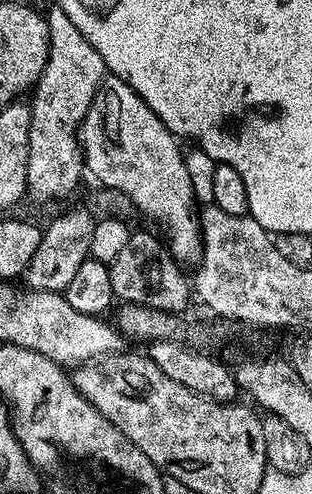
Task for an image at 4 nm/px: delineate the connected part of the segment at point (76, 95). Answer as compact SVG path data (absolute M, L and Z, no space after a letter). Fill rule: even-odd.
M57 29L50 32L50 48L47 53L46 70L32 88L34 103L29 110L30 140L27 145L27 196L46 203L58 199L72 190L78 178L84 175L82 148L73 135L74 119L85 117L86 110L96 89L107 74L100 53L79 31L71 30L70 39Z

